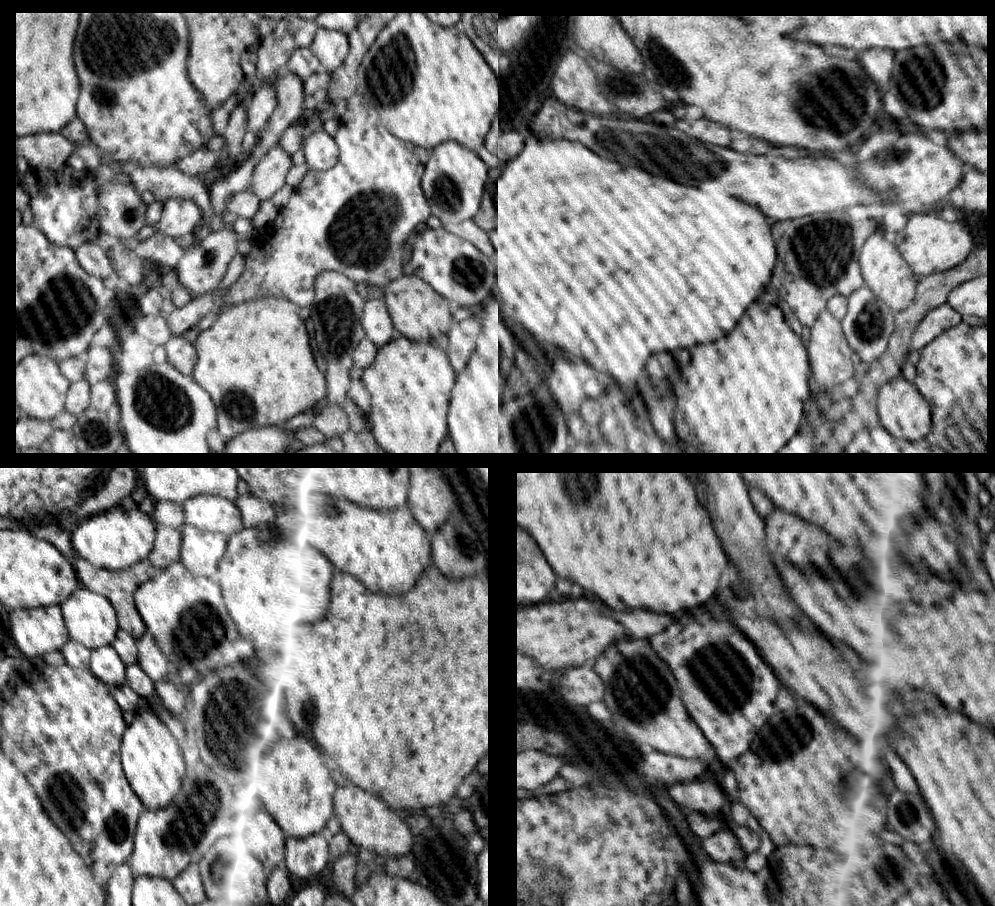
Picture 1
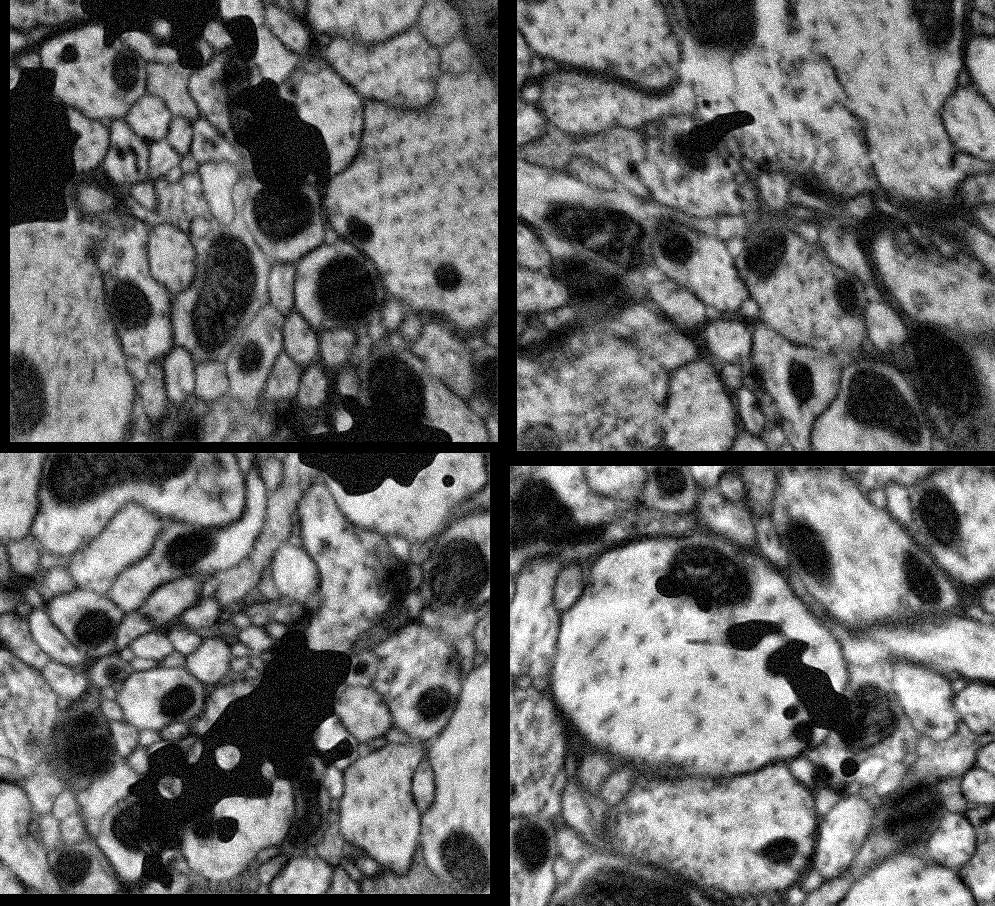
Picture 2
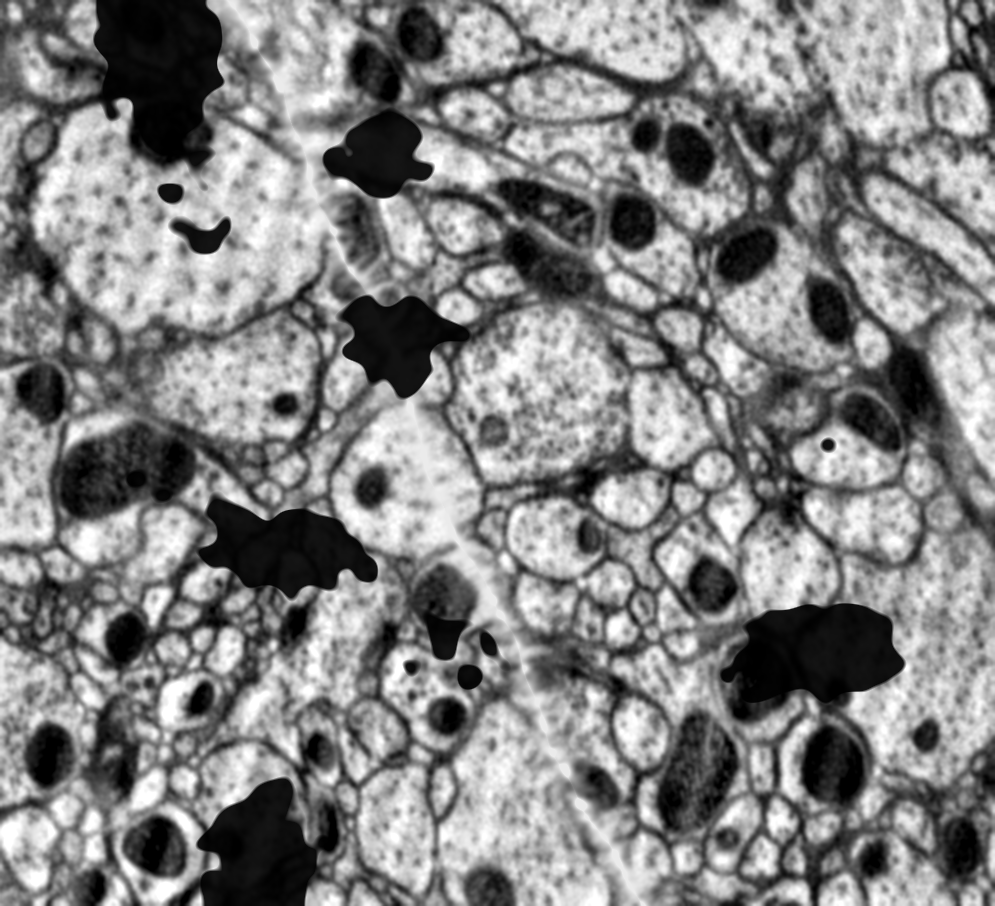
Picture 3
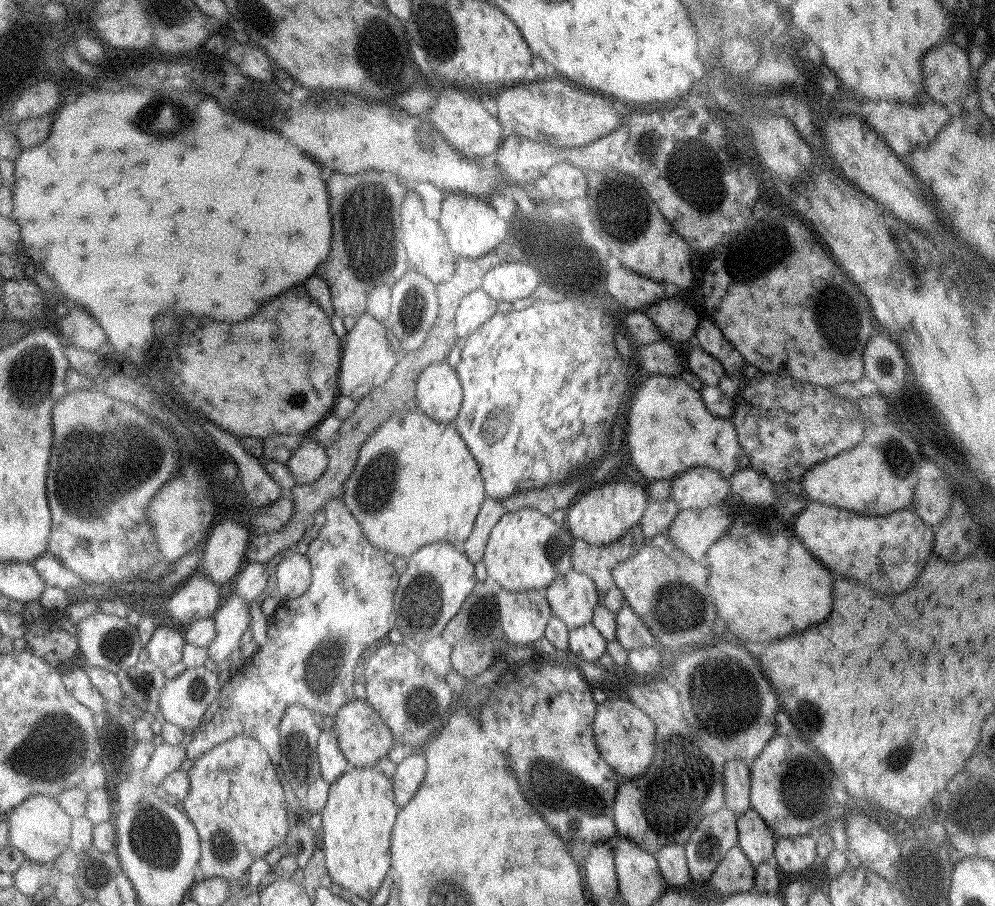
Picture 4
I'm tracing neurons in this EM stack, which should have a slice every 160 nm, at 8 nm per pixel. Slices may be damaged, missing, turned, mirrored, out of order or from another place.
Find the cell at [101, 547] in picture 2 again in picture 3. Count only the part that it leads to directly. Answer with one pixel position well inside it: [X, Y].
[171, 532]

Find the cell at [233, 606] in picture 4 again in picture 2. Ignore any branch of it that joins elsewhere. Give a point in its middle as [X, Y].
[209, 664]

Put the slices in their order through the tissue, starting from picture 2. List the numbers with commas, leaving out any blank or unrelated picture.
2, 3, 4, 1

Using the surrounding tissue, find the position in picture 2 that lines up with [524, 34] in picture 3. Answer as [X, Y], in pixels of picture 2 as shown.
[531, 46]

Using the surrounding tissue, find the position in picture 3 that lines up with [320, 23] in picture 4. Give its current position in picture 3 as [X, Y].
[294, 37]

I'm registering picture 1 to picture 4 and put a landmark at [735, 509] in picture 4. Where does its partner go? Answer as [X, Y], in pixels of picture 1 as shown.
[241, 523]

